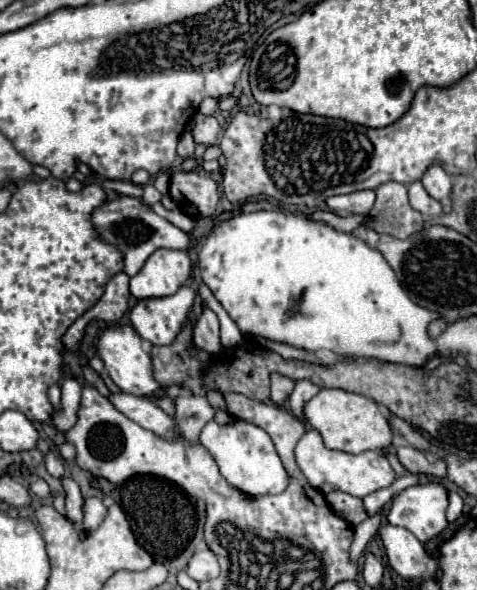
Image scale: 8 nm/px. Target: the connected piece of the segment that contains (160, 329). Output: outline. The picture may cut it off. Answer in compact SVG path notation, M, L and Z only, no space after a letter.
M185 285L169 297L139 299L131 309L131 325L151 345L169 345L189 317L193 299L195 291Z

